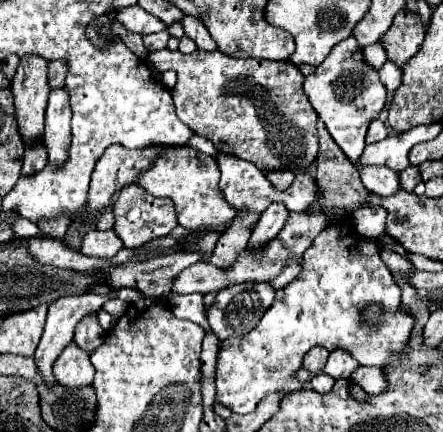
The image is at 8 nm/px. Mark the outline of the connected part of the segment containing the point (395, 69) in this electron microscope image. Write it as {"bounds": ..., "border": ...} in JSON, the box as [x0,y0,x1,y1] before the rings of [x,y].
{"bounds":[380,61,402,93],"border":[[[388,61],[386,65],[380,67],[380,81],[386,85],[388,93],[394,93],[396,87],[402,83],[402,69],[398,65],[392,65],[392,61]]]}

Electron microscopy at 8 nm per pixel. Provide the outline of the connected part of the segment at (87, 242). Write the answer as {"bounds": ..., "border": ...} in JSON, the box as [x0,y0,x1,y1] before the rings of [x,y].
{"bounds":[82,231,122,259],"border":[[[90,231],[82,239],[82,253],[88,257],[102,257],[112,259],[122,249],[120,237],[116,237],[114,231]]]}

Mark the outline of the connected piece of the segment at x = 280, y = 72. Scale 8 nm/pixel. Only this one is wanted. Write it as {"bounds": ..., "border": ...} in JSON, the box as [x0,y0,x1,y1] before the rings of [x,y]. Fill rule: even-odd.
{"bounds":[148,49,318,173],"border":[[[160,49],[148,53],[148,57],[158,71],[176,71],[178,81],[172,89],[172,99],[176,105],[176,115],[182,123],[186,123],[196,135],[206,137],[214,143],[214,147],[222,153],[252,161],[258,169],[290,169],[300,173],[300,169],[308,169],[318,153],[318,133],[316,121],[318,115],[310,107],[306,93],[302,91],[302,73],[292,61],[256,61],[256,59],[240,59],[228,57],[218,49],[212,53],[204,53],[196,49],[194,53],[180,53],[170,49]]]}

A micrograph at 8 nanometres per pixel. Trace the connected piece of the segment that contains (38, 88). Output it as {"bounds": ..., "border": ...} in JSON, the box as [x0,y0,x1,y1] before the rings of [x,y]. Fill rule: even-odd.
{"bounds":[12,57,50,143],"border":[[[22,57],[12,79],[12,91],[20,135],[24,143],[32,143],[44,135],[44,111],[50,93],[48,61],[44,57]]]}

